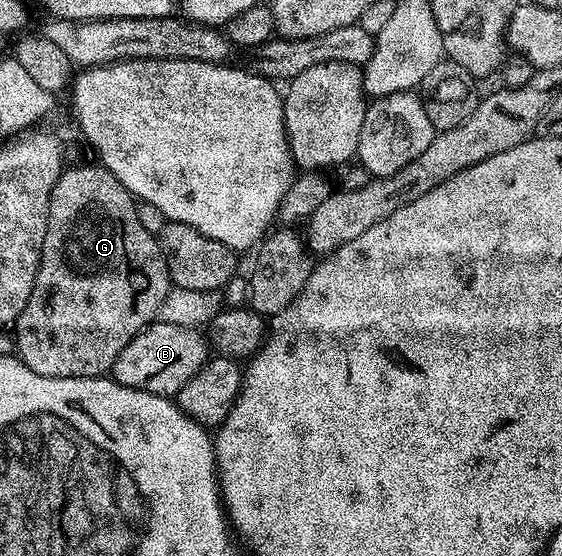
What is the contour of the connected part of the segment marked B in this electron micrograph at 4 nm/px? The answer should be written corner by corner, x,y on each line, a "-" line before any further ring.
156,320
146,326
117,356
113,367
113,377
116,382
129,388
137,388
145,392
153,392
164,396
178,395
191,377
203,367
209,358
209,342
203,338
198,329
193,326
169,324

